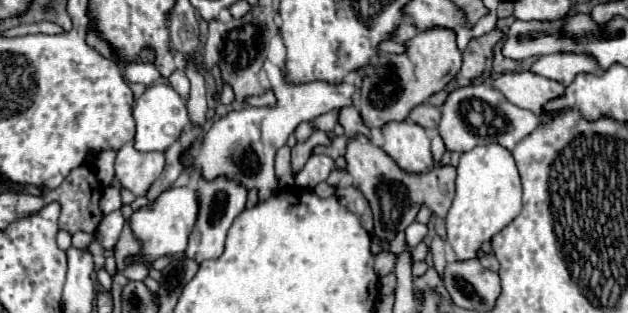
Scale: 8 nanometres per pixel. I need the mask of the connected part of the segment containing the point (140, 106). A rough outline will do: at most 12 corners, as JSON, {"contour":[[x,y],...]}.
{"contour":[[167,84],[135,102],[135,148],[165,152],[189,124],[185,100]]}

